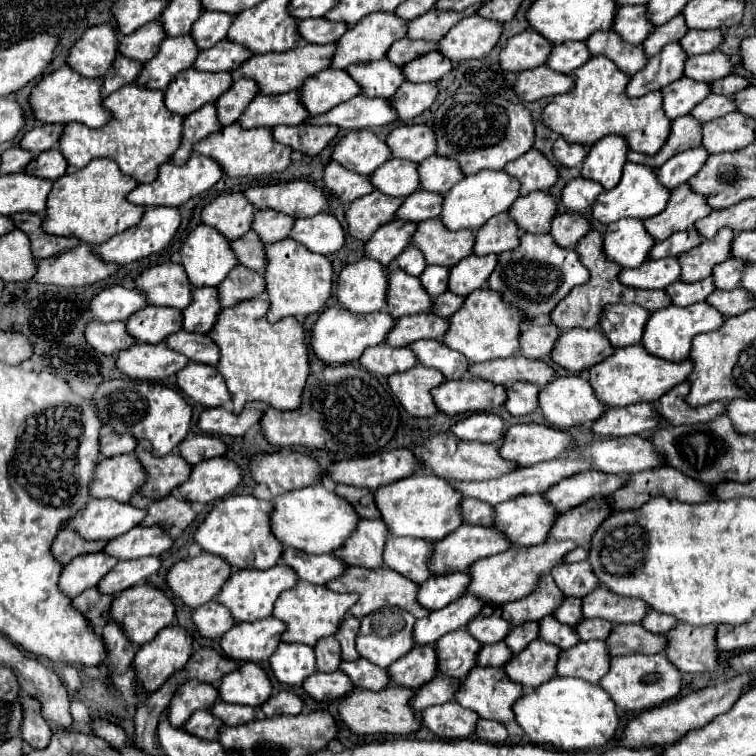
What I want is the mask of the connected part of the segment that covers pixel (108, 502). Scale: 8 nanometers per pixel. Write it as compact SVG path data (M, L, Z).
M91 499L83 511L67 521L67 527L81 533L85 539L111 541L143 521L145 513L119 503L117 499Z

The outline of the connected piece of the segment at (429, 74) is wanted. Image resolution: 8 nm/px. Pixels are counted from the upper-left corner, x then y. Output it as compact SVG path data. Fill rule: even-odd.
M431 51L427 55L421 55L419 59L407 63L403 67L407 81L411 83L435 83L439 81L443 75L447 75L451 71L453 63L451 59L443 57L443 53L439 51Z

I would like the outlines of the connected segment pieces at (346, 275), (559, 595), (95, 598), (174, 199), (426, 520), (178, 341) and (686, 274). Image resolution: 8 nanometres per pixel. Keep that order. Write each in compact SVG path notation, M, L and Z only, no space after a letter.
M367 257L347 265L337 281L337 299L351 313L375 313L387 309L387 291L387 267Z
M543 575L539 581L535 593L515 601L515 603L505 603L503 605L503 617L513 623L513 625L523 625L527 621L539 621L547 615L553 615L553 611L563 603L565 595L563 591L555 585L551 575Z
M91 587L83 593L79 593L73 599L73 605L83 611L89 619L89 623L93 625L93 629L103 629L107 625L107 621L111 619L111 603L113 603L115 595L103 595L99 591L99 587Z
M193 155L185 165L175 165L175 163L165 163L159 167L159 175L153 183L141 183L137 185L131 193L129 193L129 201L135 205L143 205L143 207L157 207L157 205L167 205L167 207L179 207L185 201L189 201L191 197L211 189L219 179L223 177L223 169L219 167L219 163L211 157L203 157L203 155Z
M413 473L411 477L399 479L375 491L375 503L391 533L407 537L421 535L419 539L427 541L443 539L463 525L463 517L459 513L461 499L463 495L459 495L459 491L455 491L447 479L441 479L431 473Z
M179 331L179 333L169 335L165 339L165 343L173 351L187 355L191 361L205 363L205 365L217 365L219 363L219 347L215 347L215 341L209 335Z
M721 229L713 239L703 241L699 247L679 255L681 263L681 281L695 283L699 279L705 279L711 275L713 267L723 263L727 257L731 257L731 239L733 231Z

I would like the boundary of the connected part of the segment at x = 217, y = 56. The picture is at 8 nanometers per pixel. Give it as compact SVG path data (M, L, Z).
M229 39L219 41L211 49L203 49L199 59L195 61L195 69L199 71L235 71L235 67L241 67L247 59L251 59L251 51L239 43L233 43Z

